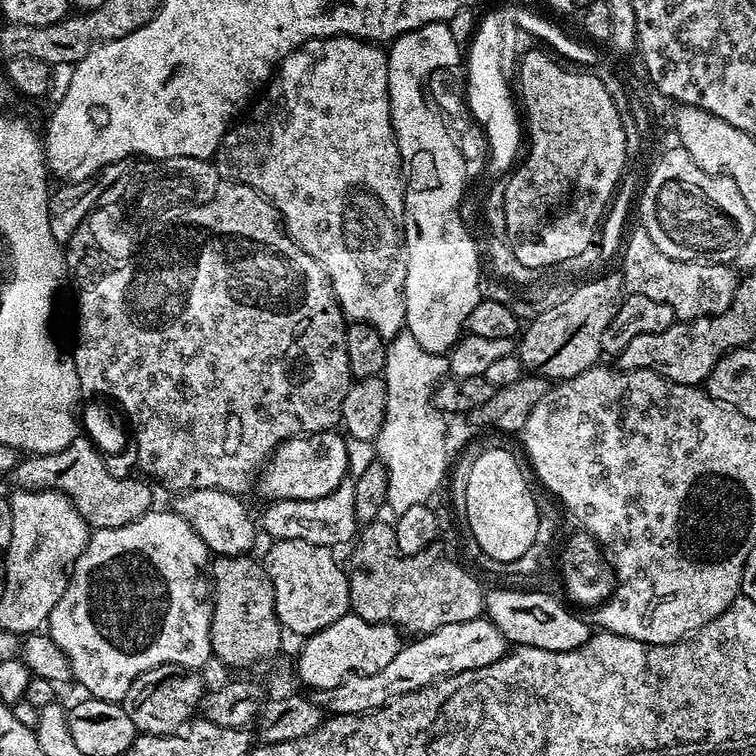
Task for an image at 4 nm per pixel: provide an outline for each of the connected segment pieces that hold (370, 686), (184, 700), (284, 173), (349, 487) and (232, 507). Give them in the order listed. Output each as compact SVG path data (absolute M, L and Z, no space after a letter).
M487 618L450 622L413 640L416 640L413 644L405 643L382 670L374 674L354 672L338 682L338 686L319 689L314 696L317 706L332 716L358 716L365 712L375 712L399 696L417 692L446 676L490 666L490 662L498 662L510 652L510 641Z
M163 664L138 674L138 678L130 682L122 706L126 714L130 714L130 722L134 722L137 733L165 736L176 732L197 715L205 691L204 682L195 671L179 668L177 664Z
M330 36L304 41L285 60L280 61L278 74L273 75L270 83L263 89L262 95L251 105L247 115L224 133L214 163L221 181L250 186L274 205L292 241L302 250L306 250L306 254L310 254L310 258L317 260L326 270L332 283L332 293L340 303L345 321L370 325L385 342L391 341L392 337L399 334L405 327L404 178L400 166L400 151L392 134L392 115L388 97L388 53L383 47L366 40L355 40L352 36Z
M346 478L330 494L317 500L274 500L264 512L264 528L273 541L301 540L311 544L337 546L357 535L358 525L354 514L354 483Z
M189 488L183 494L176 494L170 504L171 511L181 516L202 538L213 557L242 556L251 553L252 543L256 540L256 528L252 516L239 495L223 492L217 488Z

